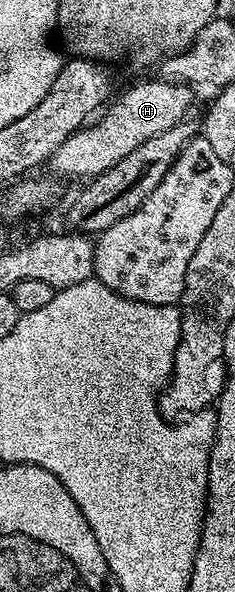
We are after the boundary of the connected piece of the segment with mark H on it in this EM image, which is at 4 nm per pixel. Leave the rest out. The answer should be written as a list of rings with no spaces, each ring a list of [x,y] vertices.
[[[158,81],[139,82],[136,86],[129,87],[121,98],[116,97],[98,115],[99,122],[92,121],[84,125],[82,130],[76,130],[73,136],[69,136],[69,140],[65,140],[61,148],[57,148],[55,155],[49,159],[49,166],[59,174],[72,174],[75,178],[90,180],[113,168],[117,160],[125,160],[125,156],[129,156],[133,148],[141,148],[145,140],[153,140],[153,136],[184,121],[188,117],[187,109],[190,108],[196,91],[185,82]]]

